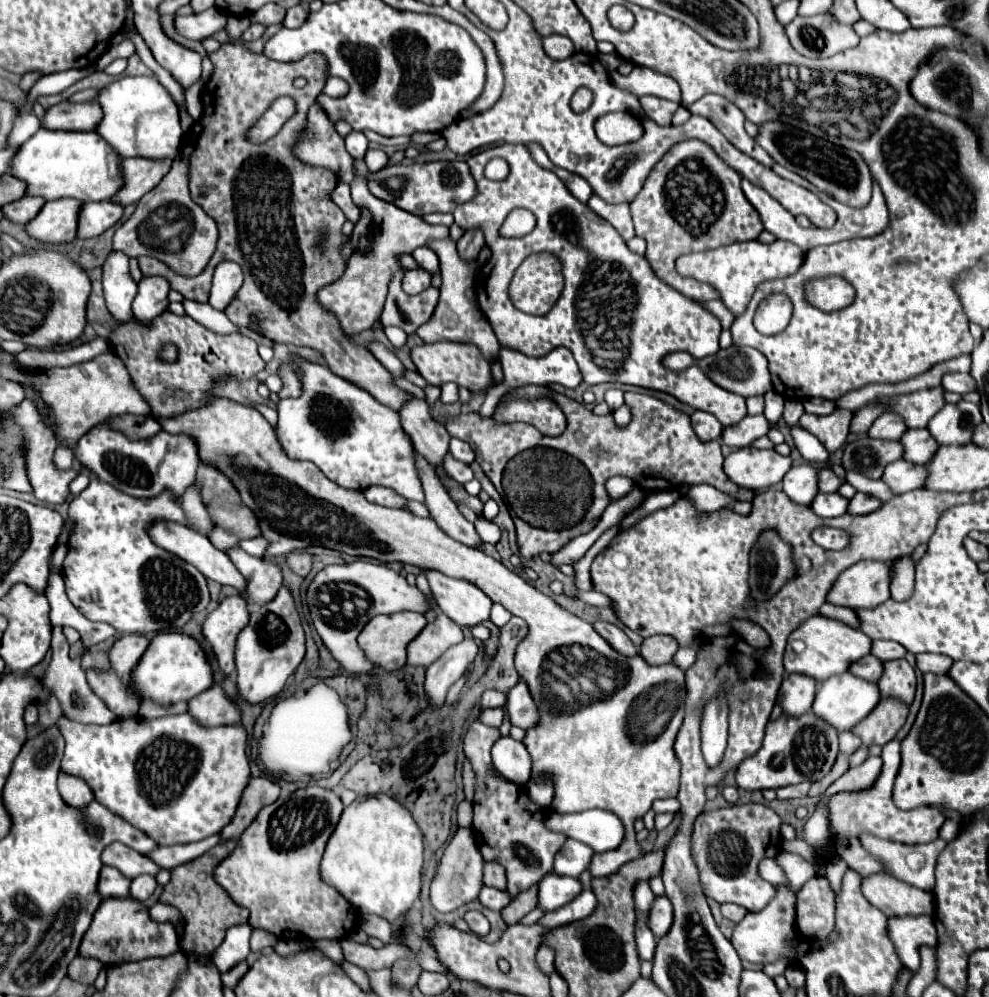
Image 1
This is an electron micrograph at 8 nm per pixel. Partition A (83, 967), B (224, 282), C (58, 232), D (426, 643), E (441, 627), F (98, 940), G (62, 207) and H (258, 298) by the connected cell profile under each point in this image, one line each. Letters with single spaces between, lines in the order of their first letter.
A
B
C G
D E
F
H

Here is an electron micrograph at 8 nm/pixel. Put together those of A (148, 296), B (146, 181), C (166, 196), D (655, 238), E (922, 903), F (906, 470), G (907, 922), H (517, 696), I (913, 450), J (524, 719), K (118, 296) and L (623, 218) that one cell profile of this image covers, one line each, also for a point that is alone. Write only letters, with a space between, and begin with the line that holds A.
A
B
C
D
E
F
G
H J
I
K
L

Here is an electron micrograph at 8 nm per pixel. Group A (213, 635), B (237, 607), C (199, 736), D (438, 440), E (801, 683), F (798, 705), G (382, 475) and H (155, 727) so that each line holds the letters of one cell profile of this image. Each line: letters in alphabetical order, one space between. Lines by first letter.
A B
C H
D
E F
G

